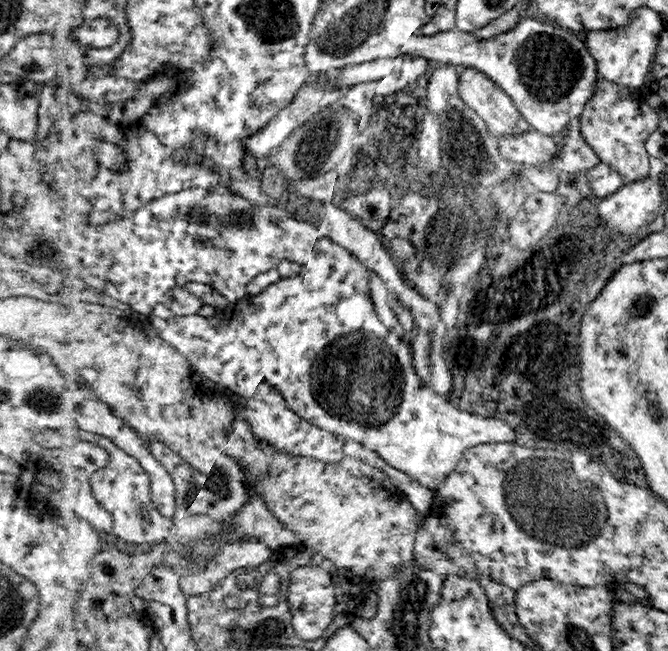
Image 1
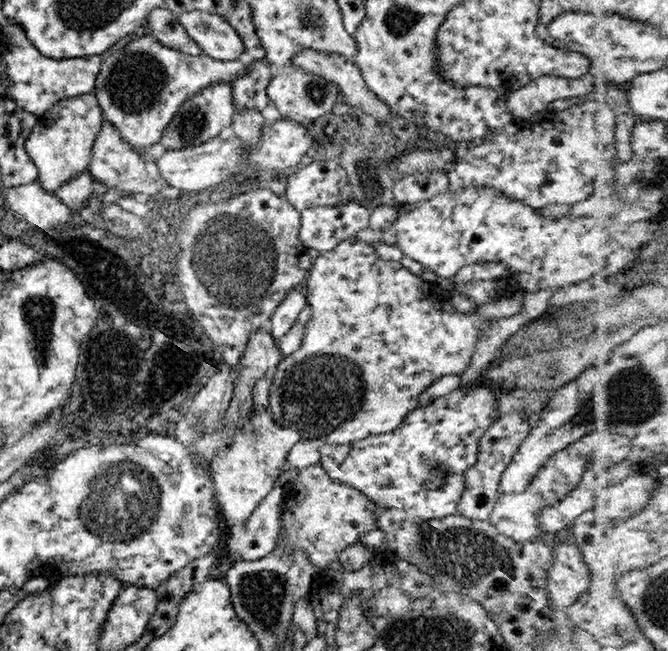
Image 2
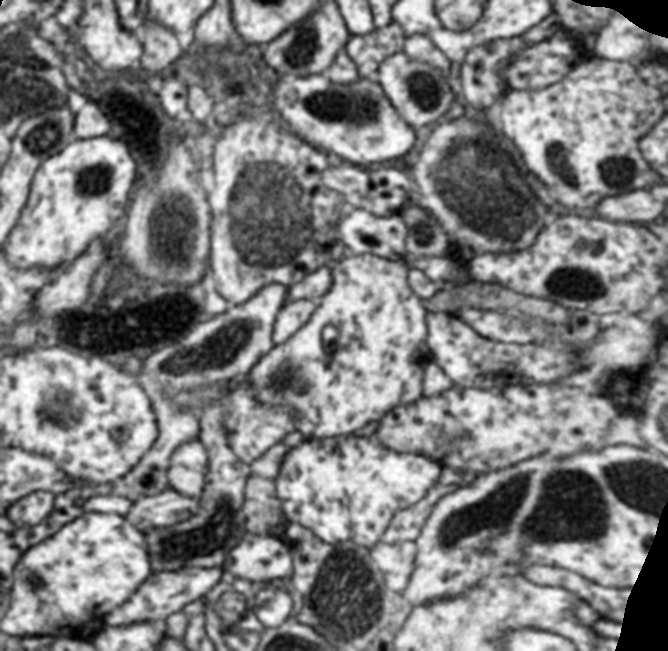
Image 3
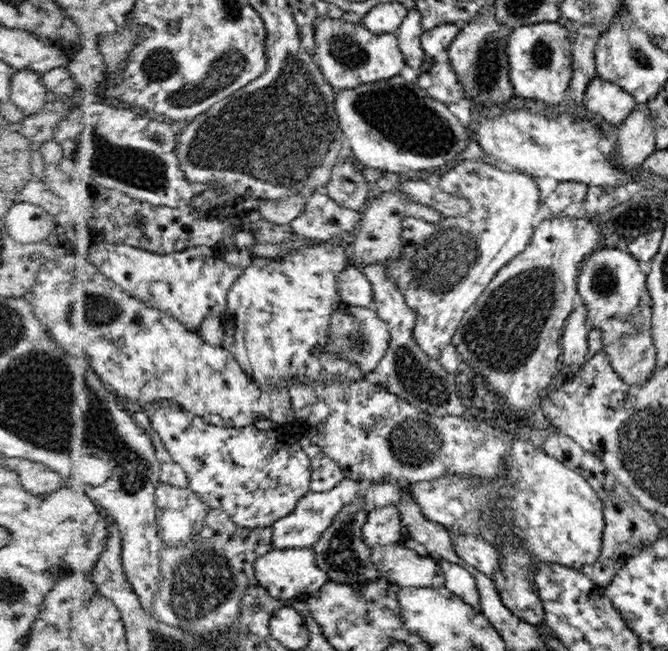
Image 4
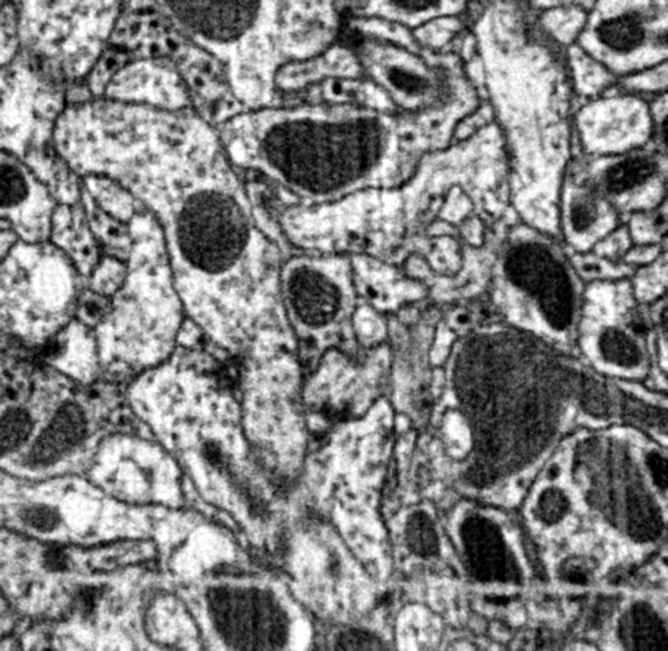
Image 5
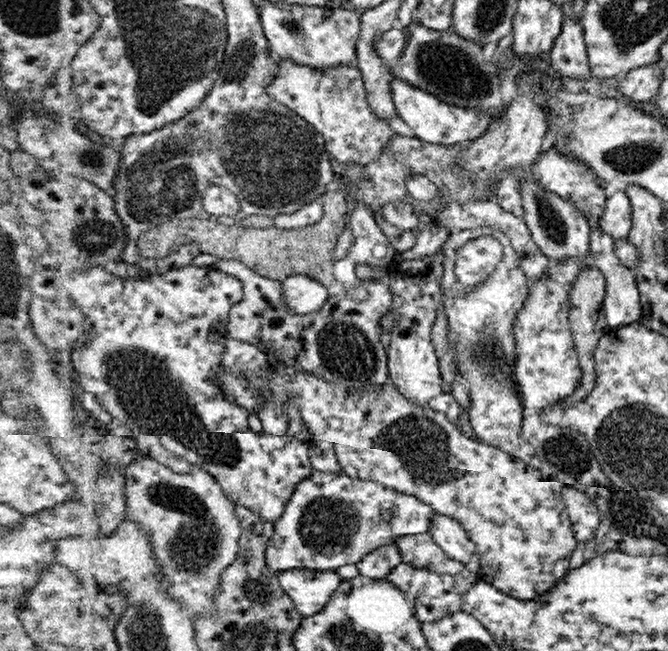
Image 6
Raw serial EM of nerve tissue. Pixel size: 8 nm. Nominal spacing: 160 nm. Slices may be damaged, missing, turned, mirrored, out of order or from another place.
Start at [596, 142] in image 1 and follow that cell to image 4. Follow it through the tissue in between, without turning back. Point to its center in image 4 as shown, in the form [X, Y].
[611, 103]

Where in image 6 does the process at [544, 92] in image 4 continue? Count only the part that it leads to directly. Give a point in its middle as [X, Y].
[537, 22]

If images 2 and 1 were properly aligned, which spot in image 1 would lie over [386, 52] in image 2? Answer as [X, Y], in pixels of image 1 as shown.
[289, 52]

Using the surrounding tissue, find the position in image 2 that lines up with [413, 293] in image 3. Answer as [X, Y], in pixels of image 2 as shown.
[398, 263]

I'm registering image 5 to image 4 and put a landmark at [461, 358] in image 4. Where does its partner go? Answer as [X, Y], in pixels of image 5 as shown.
[299, 189]

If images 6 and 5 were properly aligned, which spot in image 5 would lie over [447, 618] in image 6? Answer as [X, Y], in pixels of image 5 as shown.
[44, 217]

